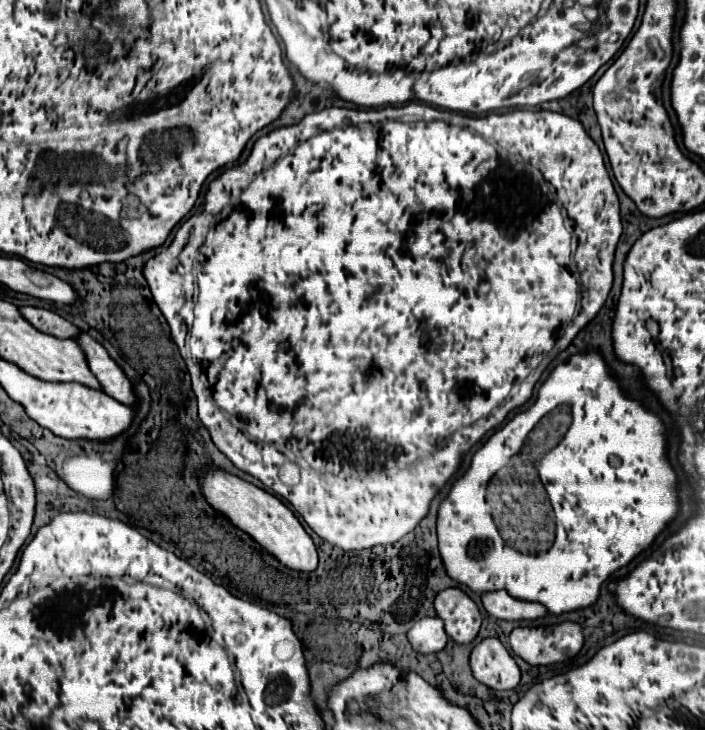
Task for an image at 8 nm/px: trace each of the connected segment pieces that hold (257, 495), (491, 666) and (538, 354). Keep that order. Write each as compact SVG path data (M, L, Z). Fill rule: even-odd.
M224 470L202 472L202 494L218 512L228 516L234 526L248 532L264 550L268 550L284 566L300 572L316 570L318 552L312 538L306 534L294 512L288 506L284 506L276 496L262 488L256 488L254 484L242 482L240 478Z
M486 638L470 656L472 674L492 690L512 690L520 682L520 668L498 638Z
M418 102L402 108L390 106L390 110L392 108L396 120L376 122L378 126L368 114L378 114L384 108L324 108L322 112L304 116L302 122L294 126L278 128L258 138L244 164L226 170L210 184L204 208L192 218L186 246L178 244L184 242L180 238L182 232L178 232L170 252L156 254L144 266L144 276L154 302L164 314L180 356L190 372L192 390L198 400L198 416L210 430L212 442L242 472L258 478L266 490L284 498L322 540L344 550L392 544L416 528L416 524L428 514L432 498L458 470L460 456L468 452L490 428L498 426L510 410L522 406L532 396L534 384L548 365L540 362L554 348L560 328L564 328L564 336L560 336L560 350L564 350L580 328L598 314L612 288L614 250L622 234L618 196L608 172L604 170L602 154L578 120L558 112L518 108L512 112L488 114L484 118L468 118L444 110L440 110L438 116L438 112L434 112L436 108ZM404 116L416 116L416 120L402 122L400 118ZM558 204L568 210L568 216L576 224L578 248L574 264L580 274L580 282L570 268L570 232L564 228ZM580 288L587 292L582 296L584 309L581 312L578 300ZM198 312L206 312L206 322L196 324L196 316L200 316ZM284 462L296 462L299 466L300 482L296 486L286 486L278 480L278 468Z

